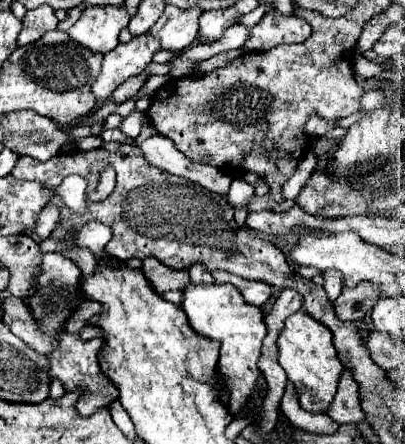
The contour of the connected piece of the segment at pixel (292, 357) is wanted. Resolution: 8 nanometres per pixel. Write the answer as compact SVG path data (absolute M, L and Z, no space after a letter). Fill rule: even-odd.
M303 311L287 317L285 329L279 337L279 365L285 369L287 379L295 383L301 407L309 413L327 413L343 373L343 365L337 359L337 351L331 343L331 331L309 319L309 315Z

